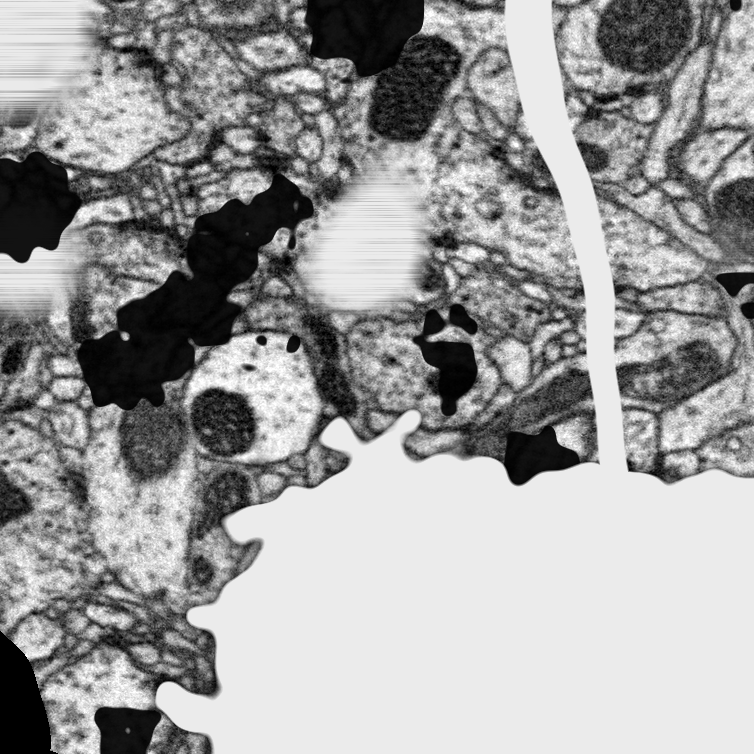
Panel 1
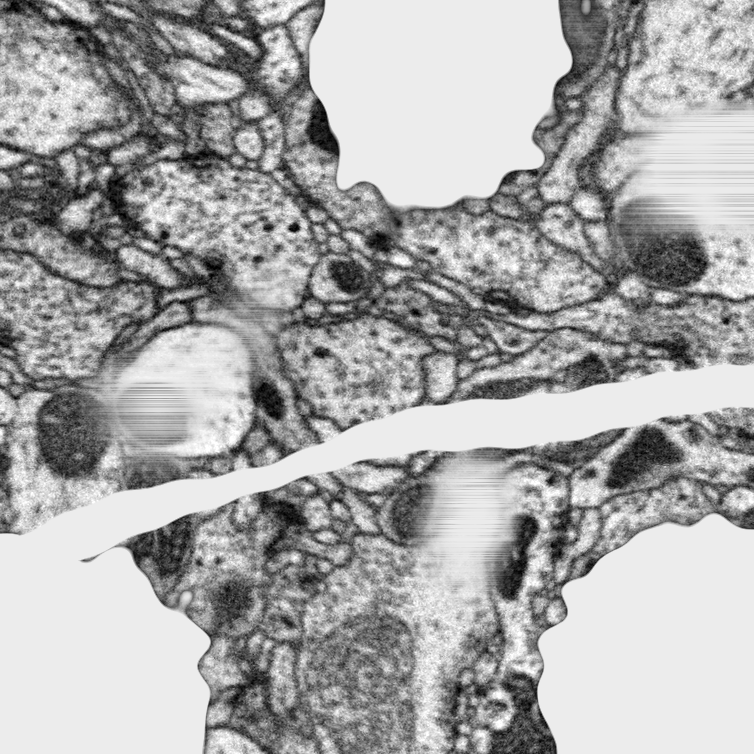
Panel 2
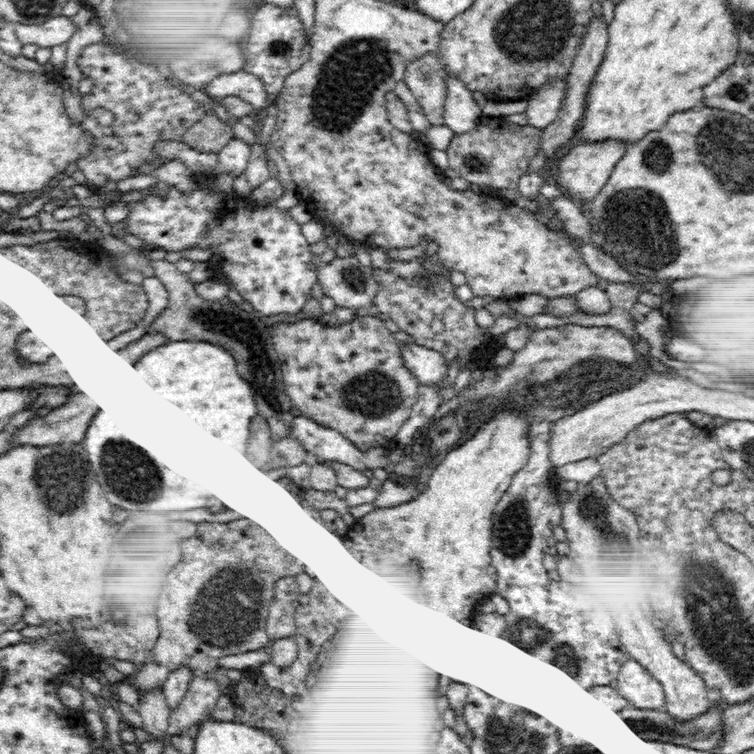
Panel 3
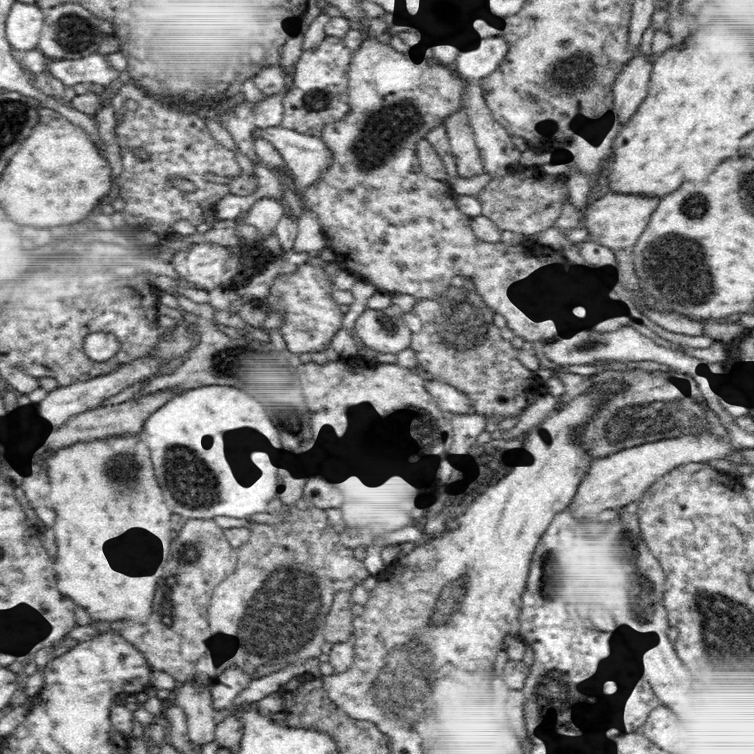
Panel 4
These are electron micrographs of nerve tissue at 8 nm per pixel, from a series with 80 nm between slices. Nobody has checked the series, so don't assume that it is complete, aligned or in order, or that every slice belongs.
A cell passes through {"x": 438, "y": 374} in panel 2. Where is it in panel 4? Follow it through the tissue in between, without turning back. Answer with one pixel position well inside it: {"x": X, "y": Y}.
{"x": 451, "y": 400}

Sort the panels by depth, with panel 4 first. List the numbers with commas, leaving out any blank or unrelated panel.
4, 3, 1, 2

